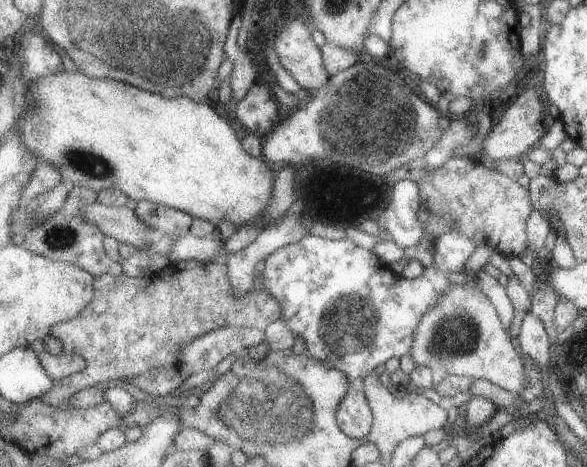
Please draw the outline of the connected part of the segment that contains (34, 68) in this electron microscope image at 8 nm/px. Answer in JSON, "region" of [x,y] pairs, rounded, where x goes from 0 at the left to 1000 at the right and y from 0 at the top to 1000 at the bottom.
{"region":[[[72,64],[34,77],[41,133],[36,169],[41,169],[41,178],[51,178],[72,161],[109,150],[106,118],[95,109],[92,94],[85,94],[87,88],[78,77]]]}

